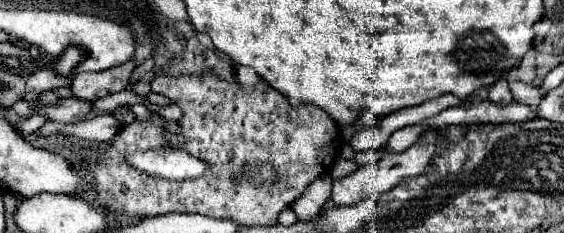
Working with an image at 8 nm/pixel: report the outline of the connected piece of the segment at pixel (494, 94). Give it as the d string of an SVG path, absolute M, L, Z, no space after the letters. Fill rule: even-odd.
M498 80L496 84L490 86L490 102L494 104L500 104L500 106L506 106L506 104L512 104L512 94L508 90L508 84L506 80Z

